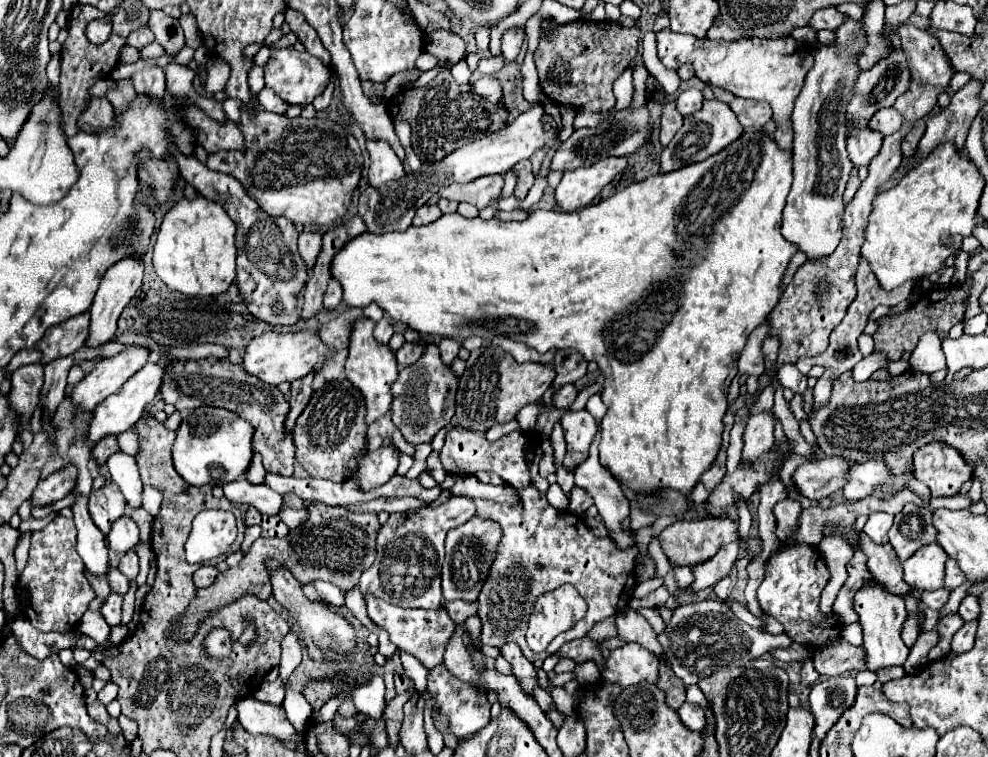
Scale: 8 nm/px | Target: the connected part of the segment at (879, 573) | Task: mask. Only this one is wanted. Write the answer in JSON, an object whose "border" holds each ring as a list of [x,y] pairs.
{"border":[[[859,533],[857,541],[859,541],[859,547],[863,549],[863,553],[867,555],[867,567],[879,585],[885,585],[885,589],[889,593],[899,595],[899,597],[913,595],[913,589],[909,589],[909,585],[903,581],[901,561],[897,559],[897,555],[889,543],[877,545],[865,533]]]}

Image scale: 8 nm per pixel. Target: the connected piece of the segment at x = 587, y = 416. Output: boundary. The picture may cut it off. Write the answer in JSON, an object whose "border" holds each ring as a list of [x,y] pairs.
{"border":[[[571,411],[561,417],[561,425],[567,441],[567,455],[563,459],[563,467],[567,471],[575,471],[587,457],[589,447],[597,433],[597,421],[589,411]]]}

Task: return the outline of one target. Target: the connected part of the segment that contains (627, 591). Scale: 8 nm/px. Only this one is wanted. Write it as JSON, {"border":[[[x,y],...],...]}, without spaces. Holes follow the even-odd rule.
{"border":[[[533,485],[517,489],[517,497],[519,497],[517,507],[501,505],[491,499],[475,499],[475,507],[477,507],[475,515],[483,517],[483,519],[497,521],[501,527],[501,533],[503,533],[501,543],[497,545],[497,559],[493,559],[493,571],[489,571],[489,579],[485,579],[485,587],[481,587],[481,593],[477,597],[477,603],[479,603],[477,615],[481,619],[481,643],[493,645],[497,649],[501,649],[505,643],[517,643],[521,647],[521,653],[529,661],[535,661],[535,659],[545,659],[545,657],[553,655],[557,651],[557,647],[561,647],[565,641],[585,637],[597,621],[603,621],[627,607],[629,599],[633,597],[633,589],[635,589],[633,569],[635,569],[635,559],[637,559],[639,551],[637,551],[637,547],[621,551],[609,537],[595,537],[591,533],[591,529],[577,515],[571,515],[569,511],[559,511],[559,509],[551,507],[547,503],[547,497],[543,493],[539,493]],[[565,583],[571,583],[579,591],[579,595],[585,599],[587,615],[581,621],[577,621],[569,631],[559,633],[547,645],[547,649],[537,655],[527,647],[527,641],[525,641],[531,607],[539,595],[549,593]]]}

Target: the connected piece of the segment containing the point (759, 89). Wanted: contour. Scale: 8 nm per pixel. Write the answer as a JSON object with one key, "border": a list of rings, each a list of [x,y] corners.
{"border":[[[663,29],[657,33],[657,53],[659,53],[661,63],[669,69],[679,69],[685,63],[693,63],[697,79],[701,79],[705,85],[721,87],[741,99],[767,101],[773,109],[773,119],[777,123],[775,143],[781,149],[791,151],[793,103],[803,89],[805,75],[813,67],[813,51],[809,45],[799,43],[793,37],[739,39],[733,43],[717,43],[707,37],[697,39],[693,35],[681,35],[681,33],[673,33],[671,29]]]}

